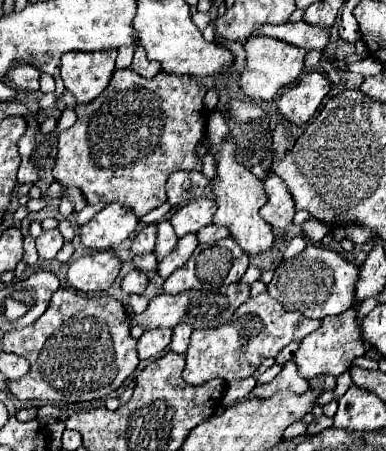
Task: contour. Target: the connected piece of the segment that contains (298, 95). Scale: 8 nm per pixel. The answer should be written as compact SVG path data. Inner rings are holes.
M309 71L283 89L277 97L277 109L289 123L303 125L315 115L323 97L329 93L329 87L331 83L327 77L317 71Z

